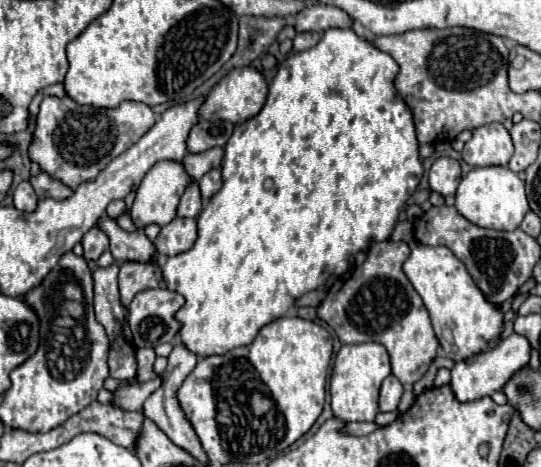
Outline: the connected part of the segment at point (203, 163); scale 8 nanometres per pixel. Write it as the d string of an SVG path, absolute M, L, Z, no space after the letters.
M213 147L209 151L197 153L197 155L193 155L193 153L187 151L187 155L183 159L183 167L185 167L185 171L187 171L187 175L191 179L199 181L201 175L205 175L209 169L219 167L221 159L223 159L223 149L221 147Z

